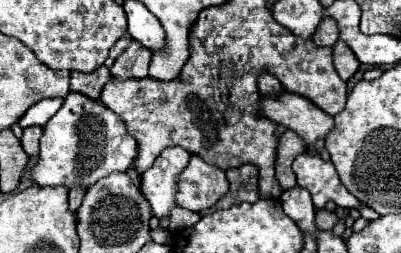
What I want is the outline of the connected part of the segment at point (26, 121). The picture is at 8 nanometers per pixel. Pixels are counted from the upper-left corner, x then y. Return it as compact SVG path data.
M48 98L48 100L40 100L36 104L32 104L32 108L28 108L28 112L18 120L18 124L22 128L28 128L28 126L44 126L56 112L58 108L62 106L62 98Z

